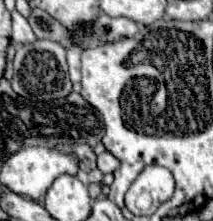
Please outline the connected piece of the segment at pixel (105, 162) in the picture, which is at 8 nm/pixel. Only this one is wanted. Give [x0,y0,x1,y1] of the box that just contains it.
[97,151,119,174]

